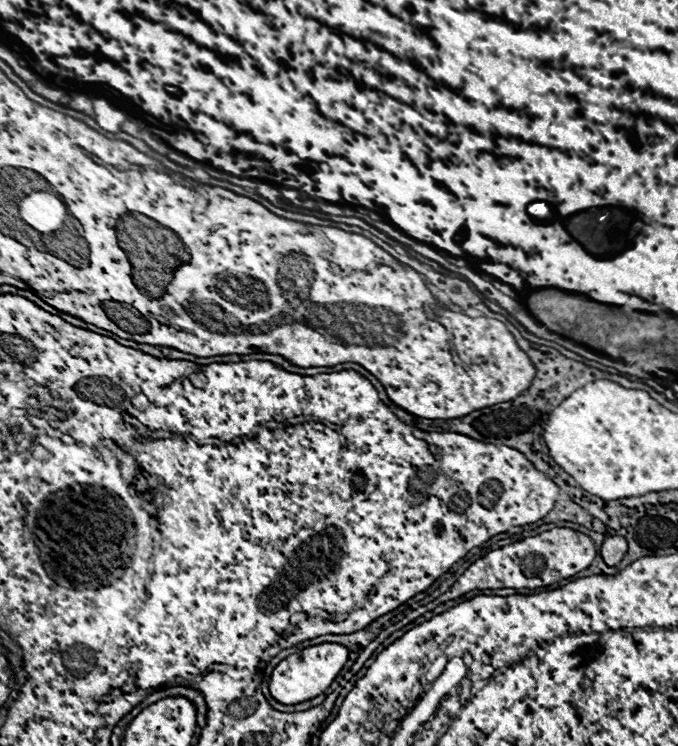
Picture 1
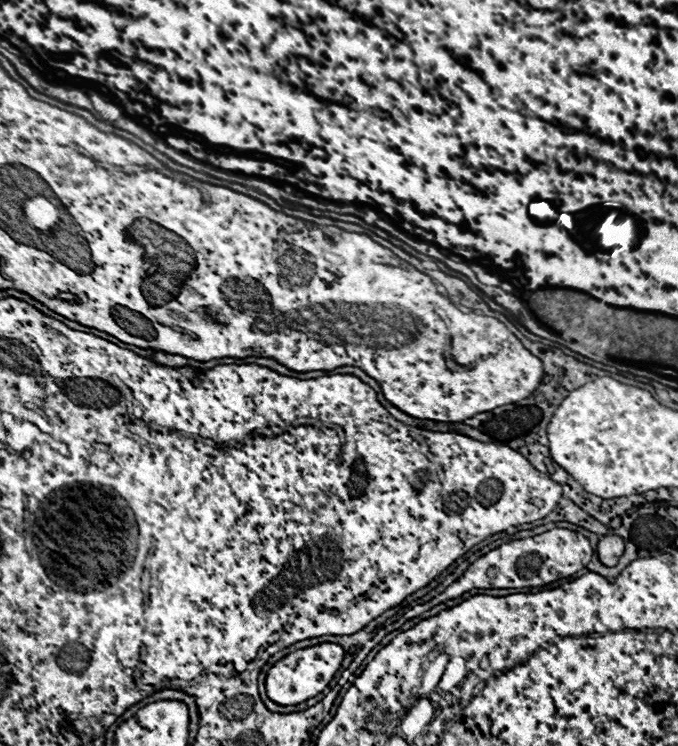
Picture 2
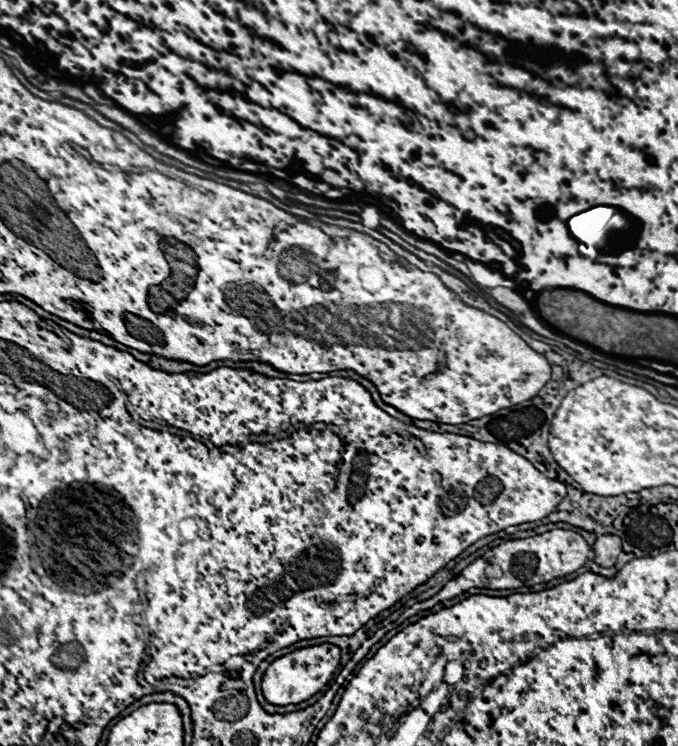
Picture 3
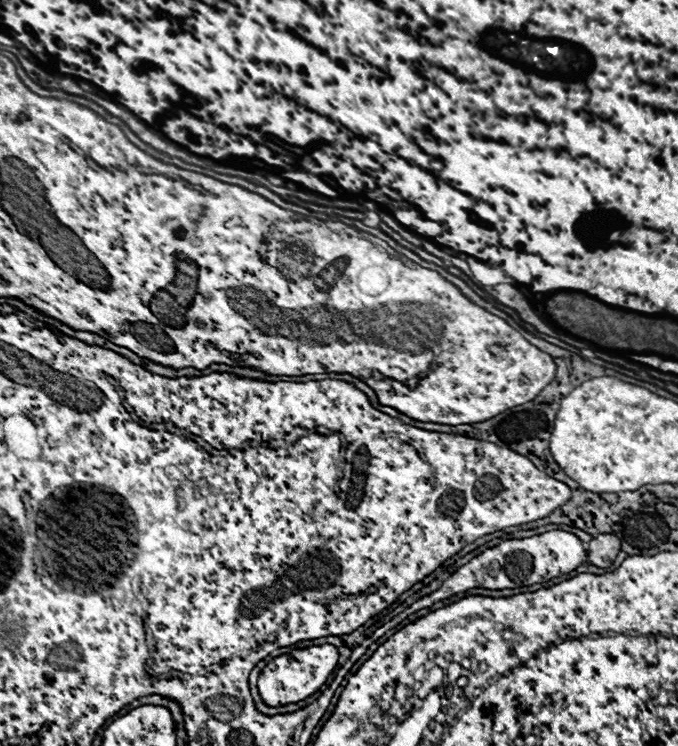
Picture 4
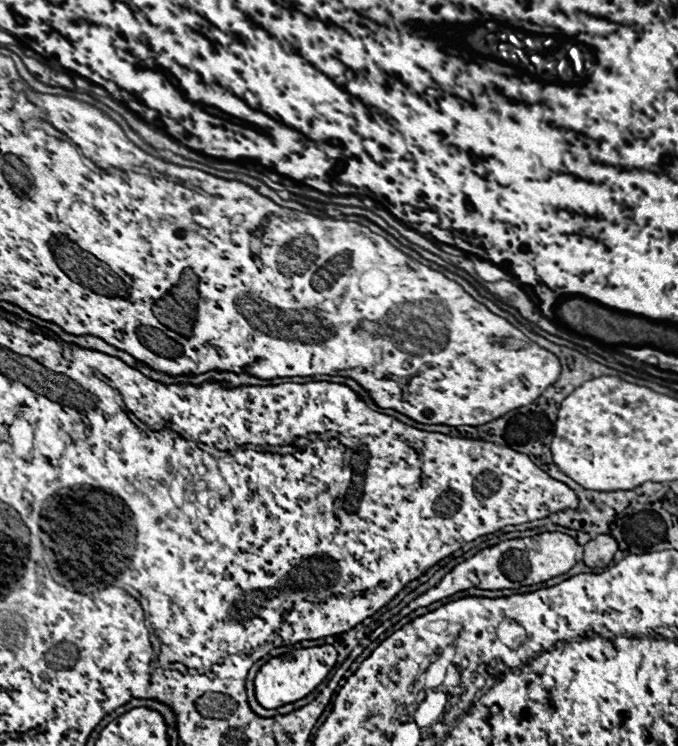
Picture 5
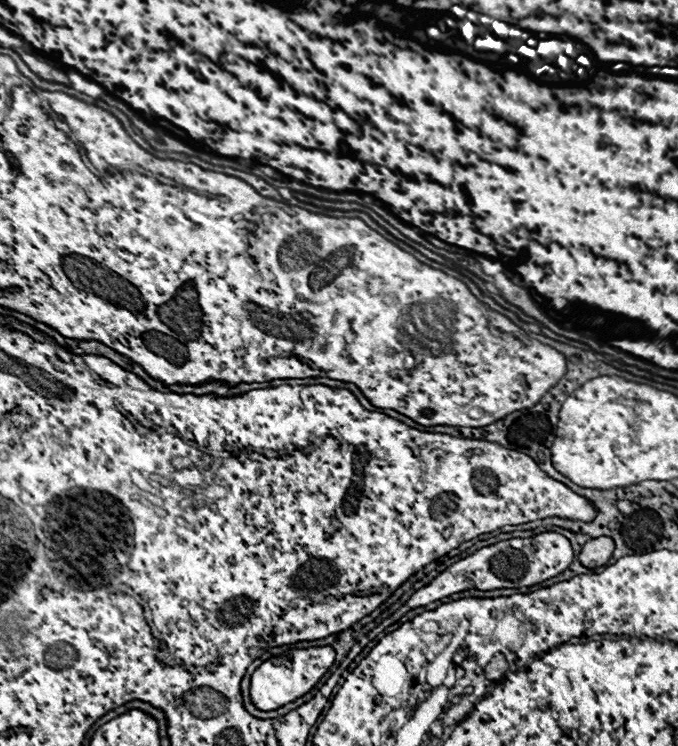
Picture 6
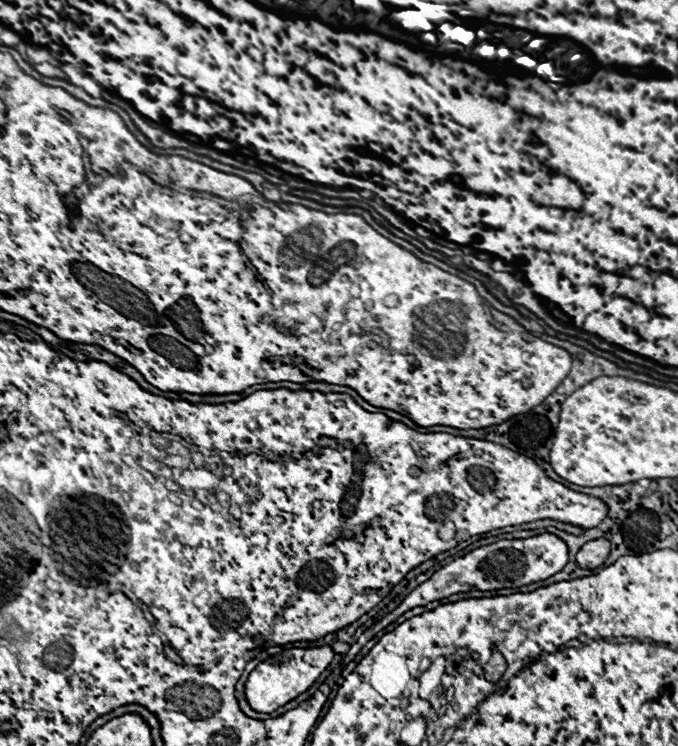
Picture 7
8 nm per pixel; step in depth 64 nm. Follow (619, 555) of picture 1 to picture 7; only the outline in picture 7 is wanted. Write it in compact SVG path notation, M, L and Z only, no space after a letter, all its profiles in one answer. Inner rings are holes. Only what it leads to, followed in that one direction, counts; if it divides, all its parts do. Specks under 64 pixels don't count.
M598 538L598 540L590 540L586 542L578 554L576 554L576 562L580 568L598 568L604 564L604 560L608 558L610 554L610 540L606 538Z

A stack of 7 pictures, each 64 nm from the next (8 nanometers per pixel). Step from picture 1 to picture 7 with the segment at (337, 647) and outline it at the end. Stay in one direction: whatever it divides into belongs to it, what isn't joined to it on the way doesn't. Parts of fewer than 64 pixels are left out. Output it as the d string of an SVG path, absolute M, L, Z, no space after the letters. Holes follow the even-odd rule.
M320 646L320 648L290 648L284 650L282 654L276 654L260 662L250 672L246 682L246 700L250 708L264 714L274 712L276 708L284 706L286 702L306 692L320 678L320 674L330 666L332 660L334 660L334 650L328 646Z

